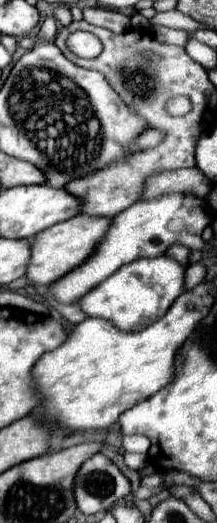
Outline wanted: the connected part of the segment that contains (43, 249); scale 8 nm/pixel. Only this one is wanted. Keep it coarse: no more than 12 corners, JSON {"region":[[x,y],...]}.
{"region":[[80,213],[32,237],[26,277],[54,283],[92,255],[110,217]]}

